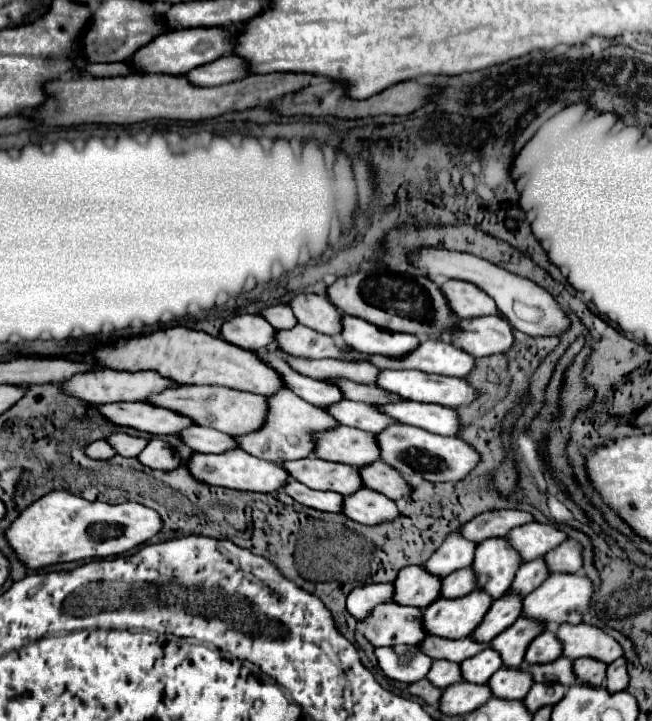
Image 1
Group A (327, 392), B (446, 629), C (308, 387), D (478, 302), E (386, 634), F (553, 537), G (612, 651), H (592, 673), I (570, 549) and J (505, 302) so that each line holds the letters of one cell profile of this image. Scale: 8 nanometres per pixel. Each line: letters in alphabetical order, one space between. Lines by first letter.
A C
B
D
E
F
G
H
I
J

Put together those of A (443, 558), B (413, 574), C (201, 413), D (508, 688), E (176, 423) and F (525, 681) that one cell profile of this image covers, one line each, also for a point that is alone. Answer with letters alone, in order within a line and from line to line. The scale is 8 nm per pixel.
A
B
C
D F
E

